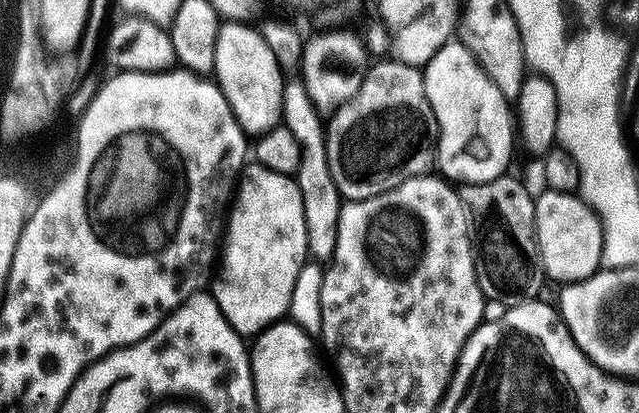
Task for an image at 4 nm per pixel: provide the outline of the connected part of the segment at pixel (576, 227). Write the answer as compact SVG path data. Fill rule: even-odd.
M546 188L539 197L534 198L534 234L538 240L538 254L542 260L542 272L557 283L583 281L597 273L602 265L602 224L587 201L577 192L561 193Z

